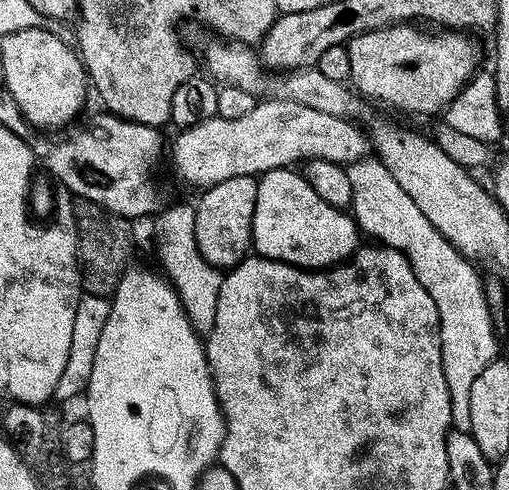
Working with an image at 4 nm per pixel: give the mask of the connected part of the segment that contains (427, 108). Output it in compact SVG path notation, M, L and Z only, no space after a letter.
M412 23L359 33L346 45L351 84L361 98L393 105L404 113L439 114L477 72L480 49L468 37L464 31L429 31Z

